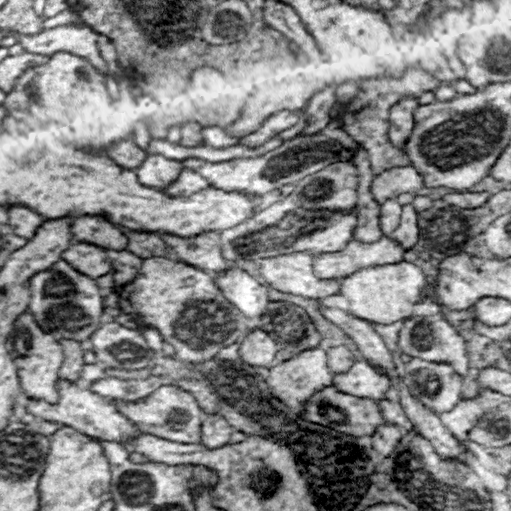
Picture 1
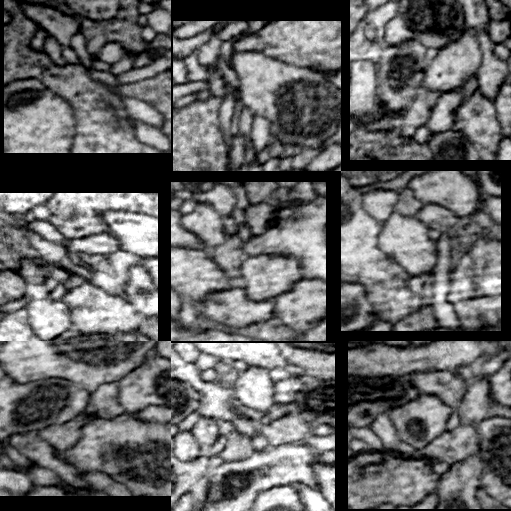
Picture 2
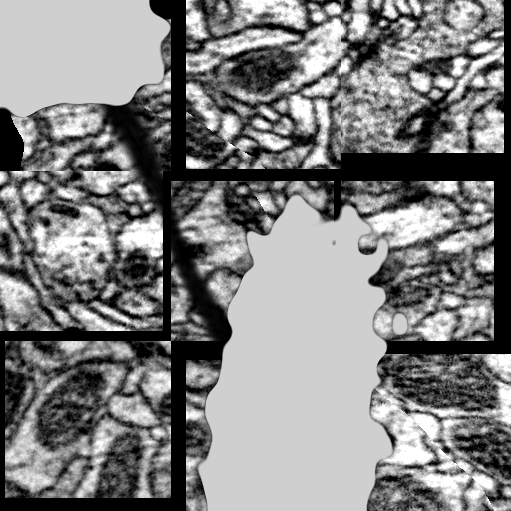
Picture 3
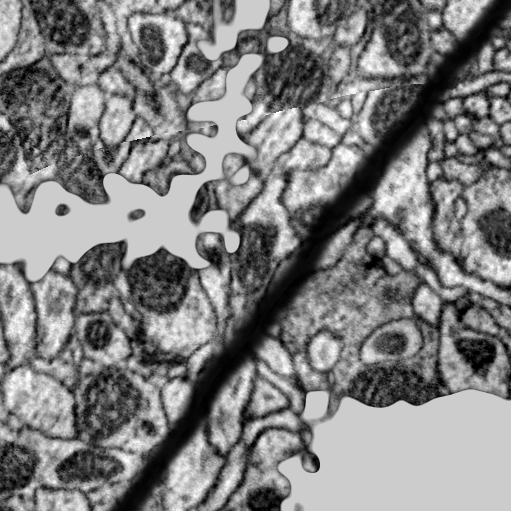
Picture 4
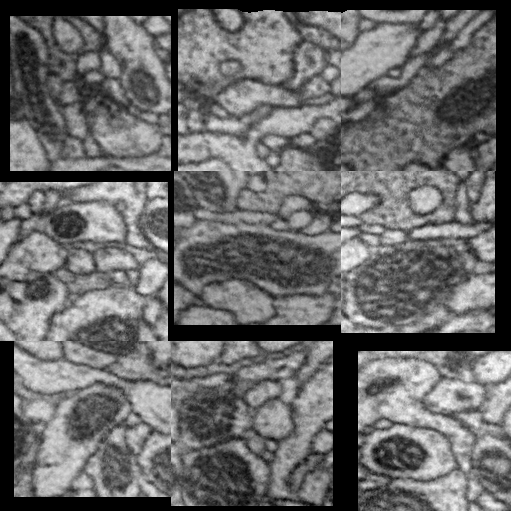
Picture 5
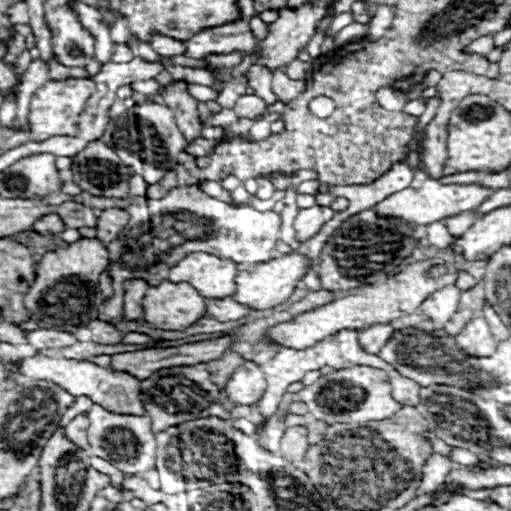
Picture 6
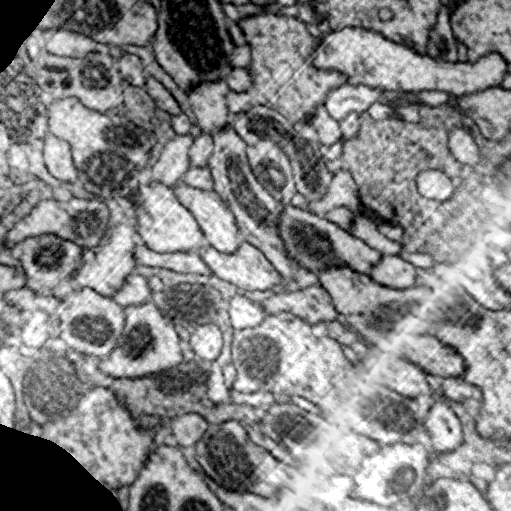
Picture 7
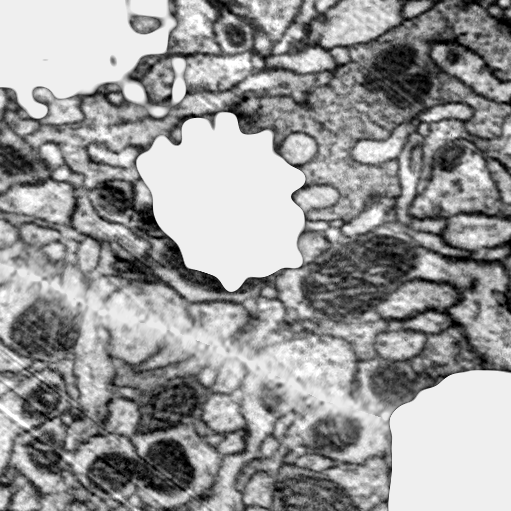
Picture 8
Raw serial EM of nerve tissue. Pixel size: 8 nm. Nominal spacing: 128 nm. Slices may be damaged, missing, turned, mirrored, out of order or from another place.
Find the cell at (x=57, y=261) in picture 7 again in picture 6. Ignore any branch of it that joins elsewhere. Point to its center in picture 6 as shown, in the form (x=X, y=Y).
(x=68, y=482)

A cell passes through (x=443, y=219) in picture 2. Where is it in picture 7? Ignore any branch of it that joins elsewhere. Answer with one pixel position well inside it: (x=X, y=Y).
(x=129, y=66)

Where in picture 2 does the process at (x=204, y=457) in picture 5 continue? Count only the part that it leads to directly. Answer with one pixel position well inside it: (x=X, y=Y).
(x=230, y=486)

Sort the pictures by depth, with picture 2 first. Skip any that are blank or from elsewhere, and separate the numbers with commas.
2, 3, 6, 5, 8, 7, 1, 4

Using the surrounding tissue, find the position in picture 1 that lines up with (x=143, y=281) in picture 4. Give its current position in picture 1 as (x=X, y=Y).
(x=188, y=329)

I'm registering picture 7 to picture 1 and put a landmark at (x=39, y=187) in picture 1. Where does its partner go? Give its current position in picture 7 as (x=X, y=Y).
(x=486, y=357)

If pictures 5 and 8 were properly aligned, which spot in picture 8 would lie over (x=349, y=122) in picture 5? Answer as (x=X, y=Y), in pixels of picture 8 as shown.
(x=296, y=100)

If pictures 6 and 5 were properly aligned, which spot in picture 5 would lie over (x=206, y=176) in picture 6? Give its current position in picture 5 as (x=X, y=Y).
(x=256, y=199)

